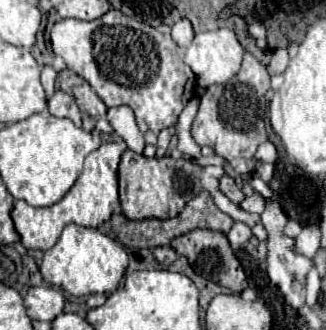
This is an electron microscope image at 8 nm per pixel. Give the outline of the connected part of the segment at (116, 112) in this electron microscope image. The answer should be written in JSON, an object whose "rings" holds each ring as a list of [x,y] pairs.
{"rings":[[[128,106],[108,108],[108,122],[132,152],[140,154],[144,150],[144,134],[138,130],[134,112]]]}

